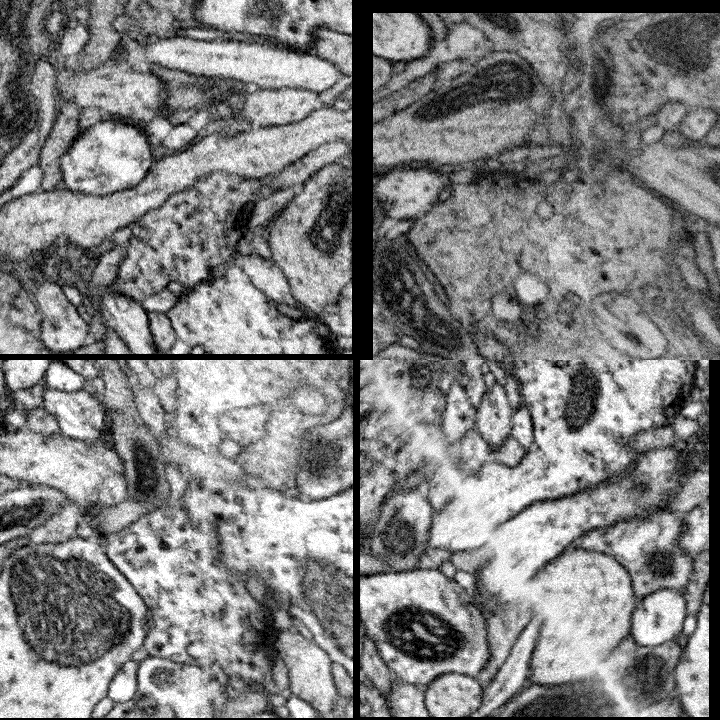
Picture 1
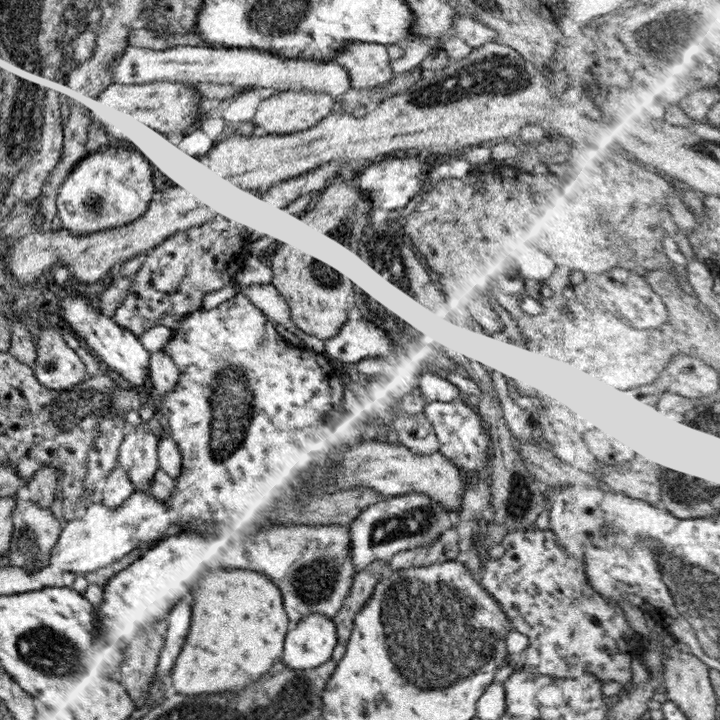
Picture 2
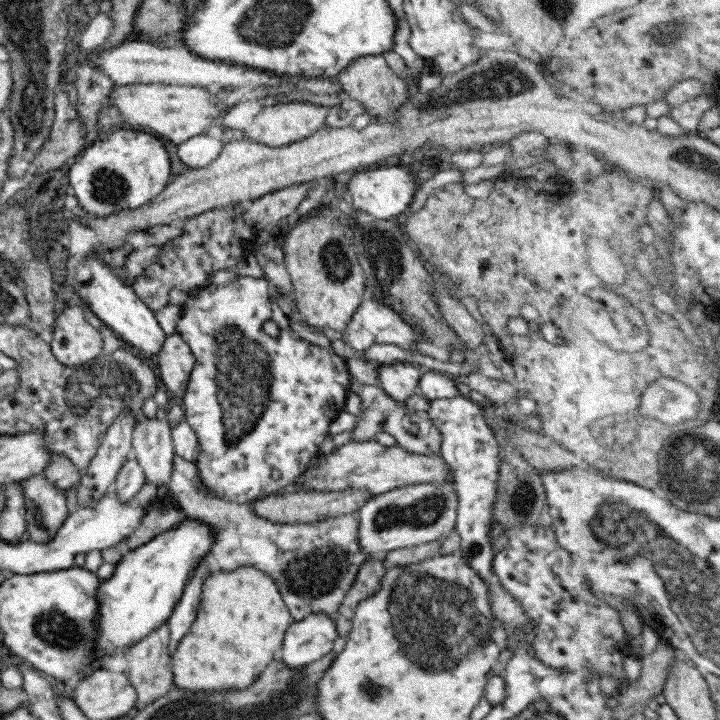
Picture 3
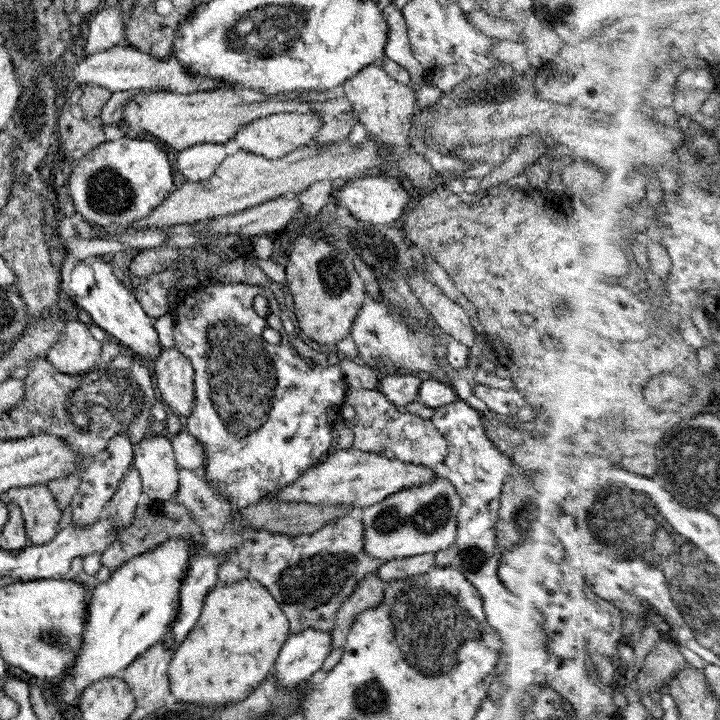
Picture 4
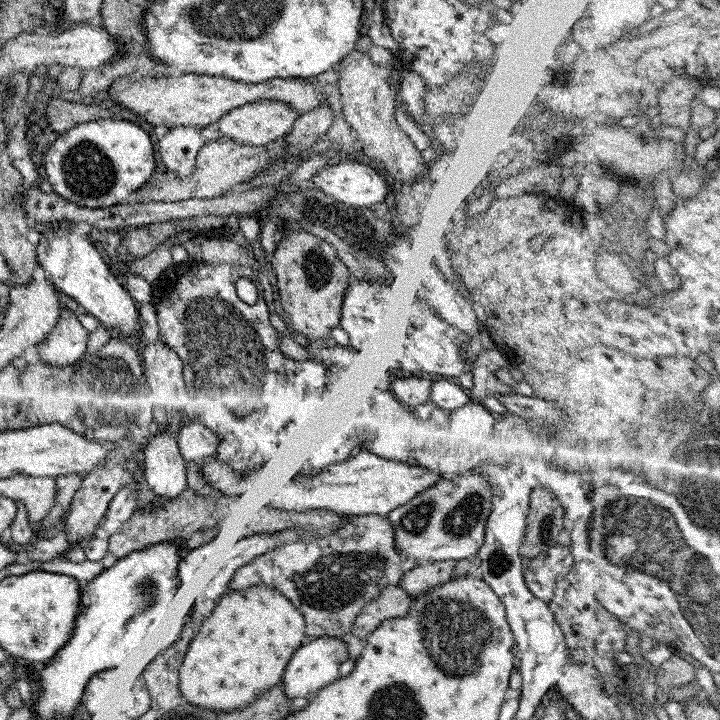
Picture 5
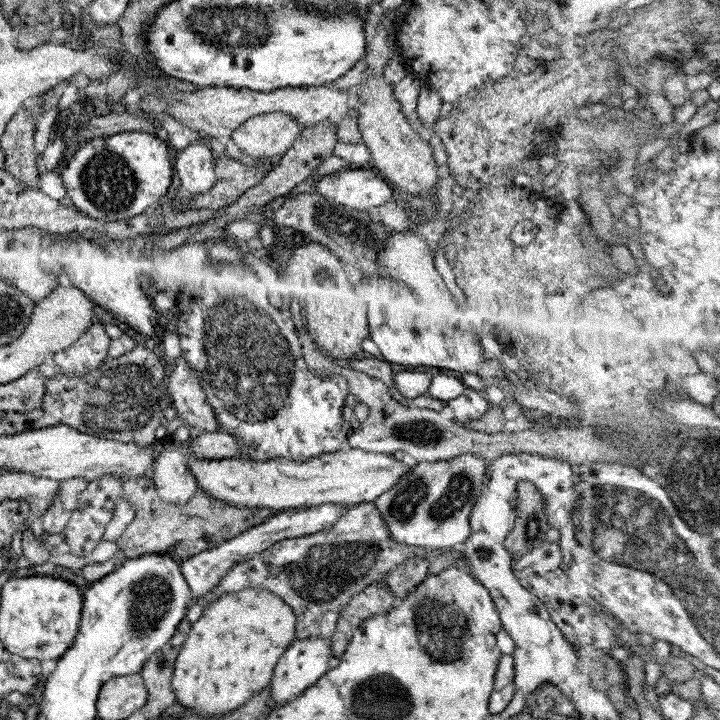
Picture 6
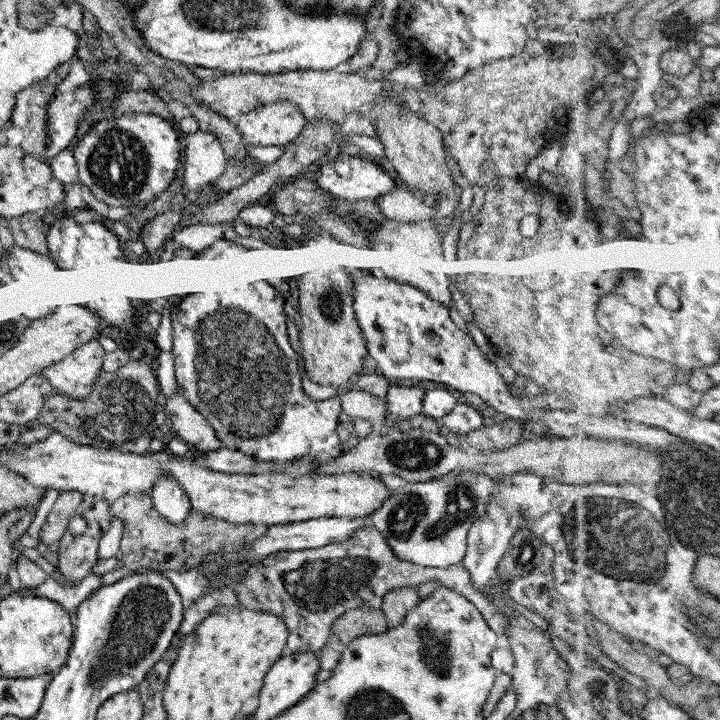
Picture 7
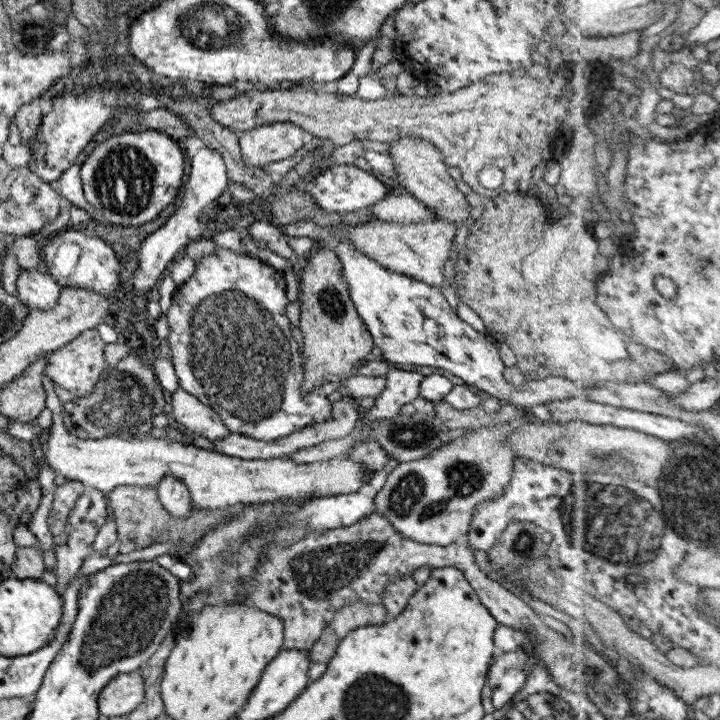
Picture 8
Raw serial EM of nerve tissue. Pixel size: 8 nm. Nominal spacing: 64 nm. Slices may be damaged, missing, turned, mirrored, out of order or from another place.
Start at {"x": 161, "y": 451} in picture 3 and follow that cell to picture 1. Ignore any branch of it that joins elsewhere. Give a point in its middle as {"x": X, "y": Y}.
{"x": 494, "y": 416}

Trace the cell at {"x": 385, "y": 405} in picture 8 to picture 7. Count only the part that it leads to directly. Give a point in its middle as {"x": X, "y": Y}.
{"x": 402, "y": 403}

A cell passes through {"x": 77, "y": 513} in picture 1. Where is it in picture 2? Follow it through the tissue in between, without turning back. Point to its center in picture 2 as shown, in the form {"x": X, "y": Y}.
{"x": 431, "y": 554}

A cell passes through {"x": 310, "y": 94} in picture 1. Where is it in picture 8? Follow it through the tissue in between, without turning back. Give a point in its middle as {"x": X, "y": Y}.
{"x": 265, "y": 145}

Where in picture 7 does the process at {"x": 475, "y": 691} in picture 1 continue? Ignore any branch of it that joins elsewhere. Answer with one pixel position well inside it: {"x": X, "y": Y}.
{"x": 120, "y": 714}

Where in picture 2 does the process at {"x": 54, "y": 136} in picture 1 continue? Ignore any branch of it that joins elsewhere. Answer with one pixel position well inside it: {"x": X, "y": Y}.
{"x": 121, "y": 3}

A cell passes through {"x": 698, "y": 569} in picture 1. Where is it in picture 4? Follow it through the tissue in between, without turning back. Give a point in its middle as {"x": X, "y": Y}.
{"x": 370, "y": 591}

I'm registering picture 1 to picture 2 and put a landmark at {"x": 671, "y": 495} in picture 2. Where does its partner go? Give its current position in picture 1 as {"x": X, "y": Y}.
{"x": 302, "y": 476}

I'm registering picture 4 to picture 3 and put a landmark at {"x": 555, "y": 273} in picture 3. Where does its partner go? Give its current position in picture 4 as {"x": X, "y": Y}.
{"x": 554, "y": 281}

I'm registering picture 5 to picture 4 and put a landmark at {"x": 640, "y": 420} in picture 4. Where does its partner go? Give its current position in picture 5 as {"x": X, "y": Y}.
{"x": 653, "y": 439}

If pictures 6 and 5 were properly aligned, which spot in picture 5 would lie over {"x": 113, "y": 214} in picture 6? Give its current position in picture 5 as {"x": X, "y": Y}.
{"x": 96, "y": 203}

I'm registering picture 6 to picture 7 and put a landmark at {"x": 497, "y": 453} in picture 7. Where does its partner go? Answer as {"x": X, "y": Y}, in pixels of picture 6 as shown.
{"x": 502, "y": 435}

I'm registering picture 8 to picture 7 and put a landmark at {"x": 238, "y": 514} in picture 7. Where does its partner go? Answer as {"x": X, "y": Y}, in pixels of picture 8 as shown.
{"x": 237, "y": 499}

